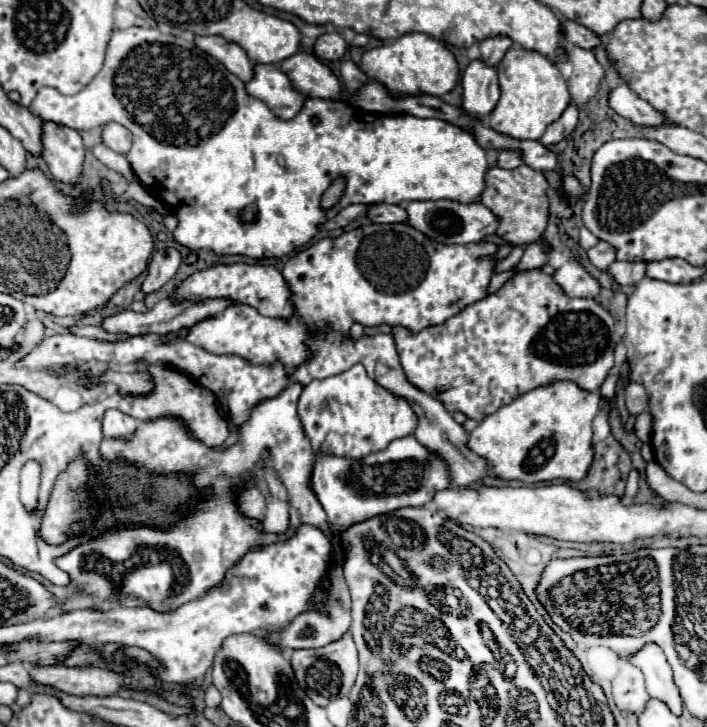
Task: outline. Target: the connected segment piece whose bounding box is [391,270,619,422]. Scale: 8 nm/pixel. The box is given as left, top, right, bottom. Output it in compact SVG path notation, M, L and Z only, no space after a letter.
M541 270L517 272L495 294L467 306L443 324L429 326L421 332L393 326L391 336L407 380L425 394L439 398L447 412L463 412L467 418L477 422L509 404L513 398L561 380L575 382L579 388L589 392L599 390L613 366L613 350L615 342L619 342L615 318L595 298L565 296L553 278Z

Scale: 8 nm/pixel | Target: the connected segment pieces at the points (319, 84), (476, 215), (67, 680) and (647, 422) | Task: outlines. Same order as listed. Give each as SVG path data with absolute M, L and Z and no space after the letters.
M297 52L285 58L279 64L293 86L309 96L309 98L323 98L323 100L337 100L341 94L341 84L337 76L311 52Z
M415 200L407 204L409 224L419 232L427 234L427 238L443 244L477 244L483 242L487 236L495 234L499 228L499 218L487 210L481 202L455 202L455 200Z
M43 666L29 670L31 680L39 686L51 686L75 696L109 696L121 690L121 676L105 668L65 668Z
M643 412L643 414L637 416L635 436L637 436L641 442L649 442L649 436L651 436L651 416L649 416L649 412Z

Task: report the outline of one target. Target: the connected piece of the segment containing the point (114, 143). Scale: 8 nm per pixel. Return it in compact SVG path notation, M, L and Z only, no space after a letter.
M115 122L107 124L103 128L101 138L103 138L103 144L117 154L127 154L131 148L131 132L121 124L115 124Z

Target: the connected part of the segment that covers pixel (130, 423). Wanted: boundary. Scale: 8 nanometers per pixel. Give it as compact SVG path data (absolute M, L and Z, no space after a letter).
M107 410L103 416L103 436L105 438L131 438L135 434L137 420L119 412L119 410Z

